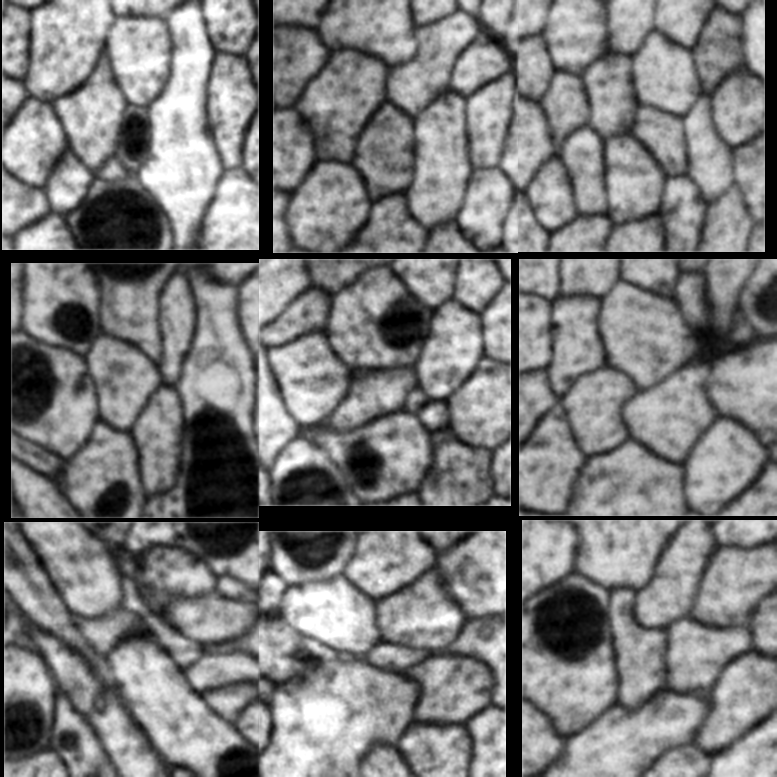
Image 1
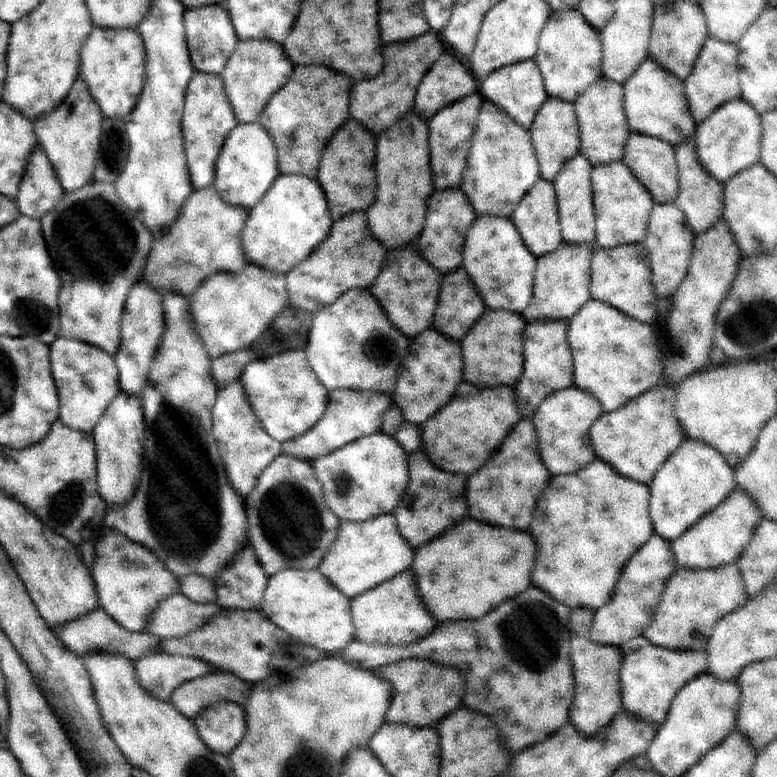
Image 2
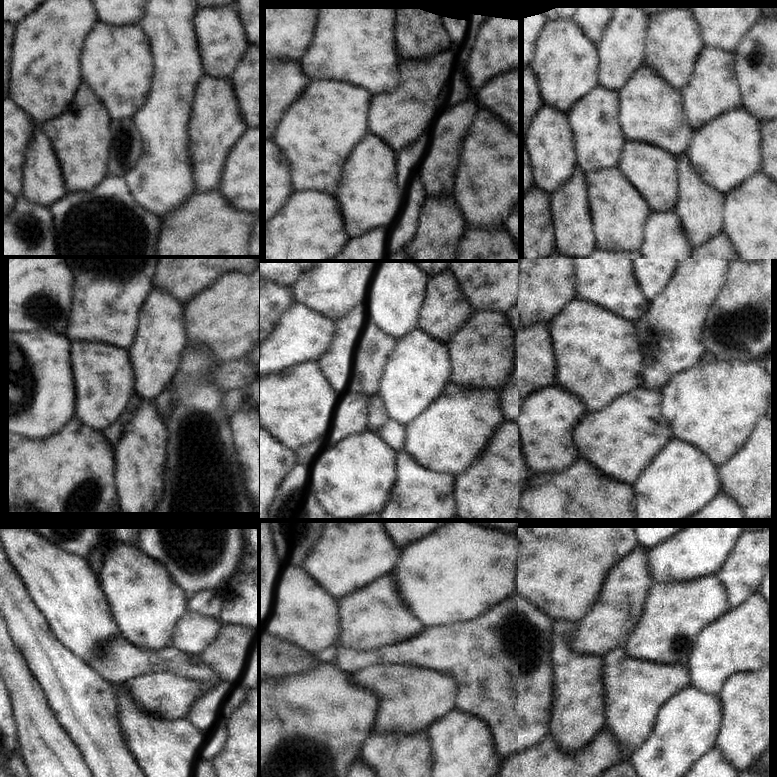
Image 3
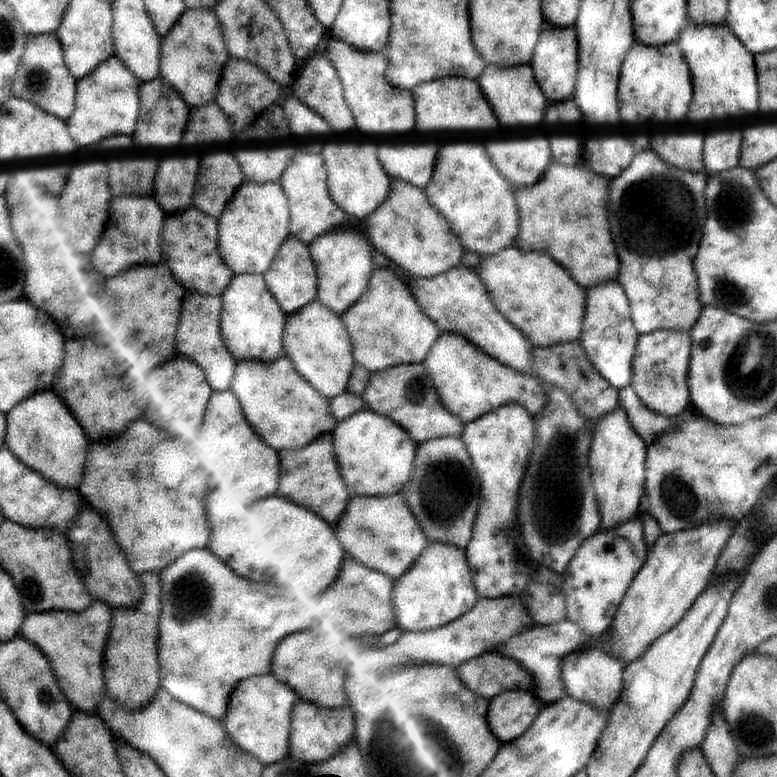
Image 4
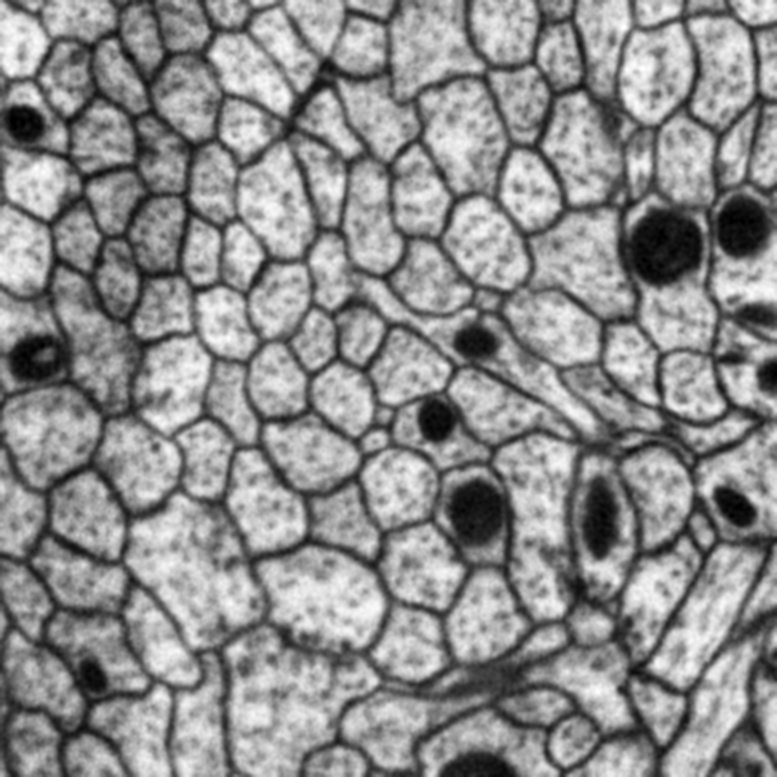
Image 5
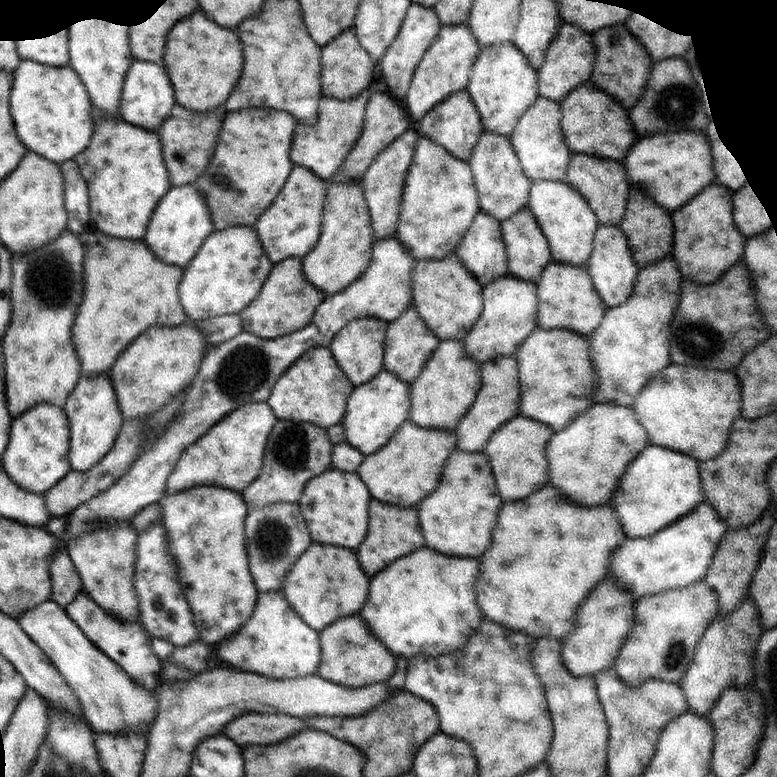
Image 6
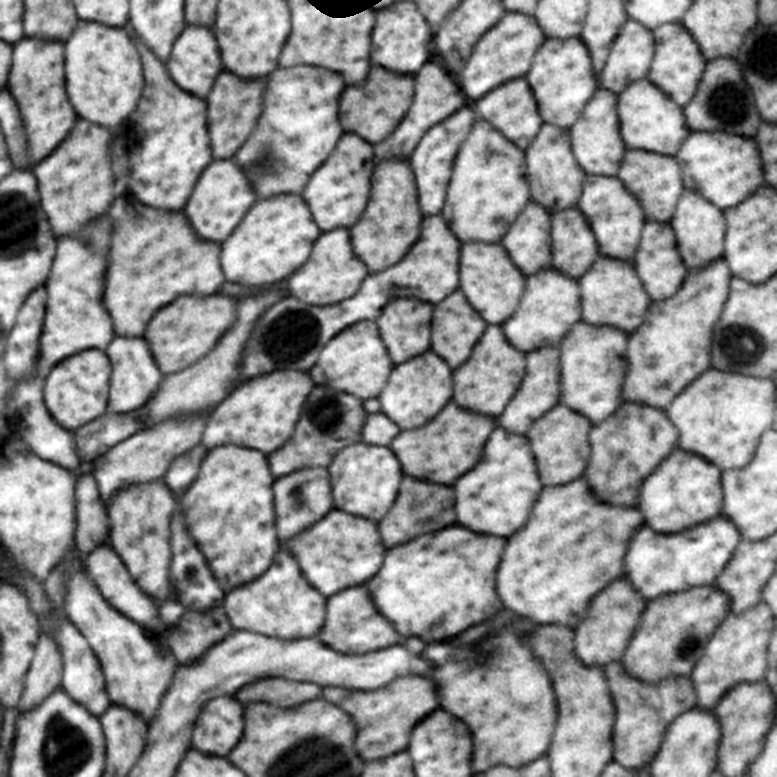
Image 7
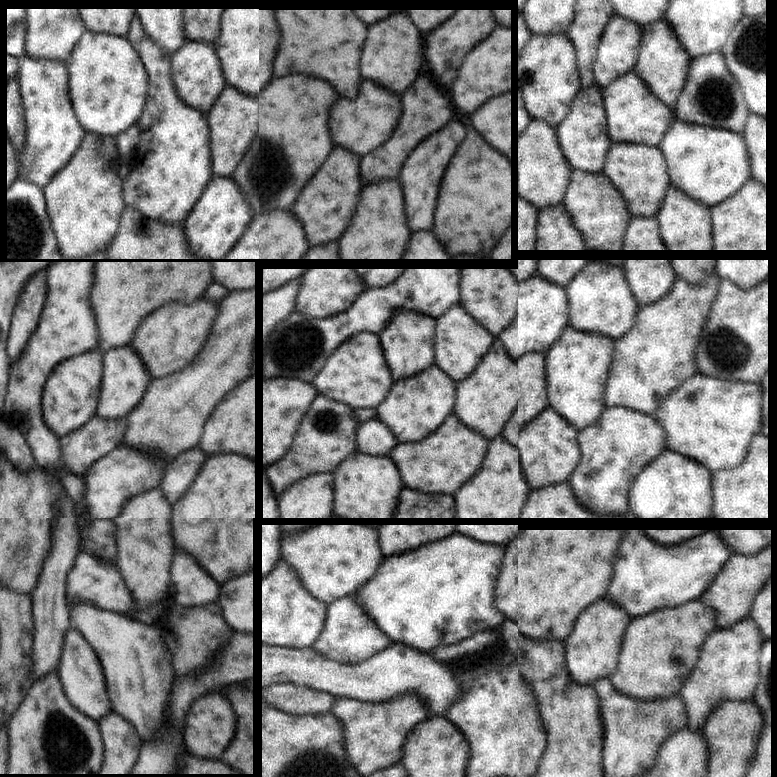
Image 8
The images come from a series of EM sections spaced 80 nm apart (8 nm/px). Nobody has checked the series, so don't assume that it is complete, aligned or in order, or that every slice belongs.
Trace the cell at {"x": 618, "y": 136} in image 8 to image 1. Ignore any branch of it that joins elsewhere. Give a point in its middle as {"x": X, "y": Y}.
{"x": 665, "y": 79}

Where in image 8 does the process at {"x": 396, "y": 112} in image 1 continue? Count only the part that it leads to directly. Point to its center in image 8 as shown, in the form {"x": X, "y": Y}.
{"x": 326, "y": 207}

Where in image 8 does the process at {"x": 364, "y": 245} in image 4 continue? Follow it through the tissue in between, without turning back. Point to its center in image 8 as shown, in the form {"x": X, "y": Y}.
{"x": 409, "y": 343}

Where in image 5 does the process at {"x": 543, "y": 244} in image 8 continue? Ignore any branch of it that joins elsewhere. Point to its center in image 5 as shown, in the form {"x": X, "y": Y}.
{"x": 199, "y": 265}

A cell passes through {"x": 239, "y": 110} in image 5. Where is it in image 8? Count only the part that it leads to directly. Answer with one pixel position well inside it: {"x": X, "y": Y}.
{"x": 503, "y": 121}

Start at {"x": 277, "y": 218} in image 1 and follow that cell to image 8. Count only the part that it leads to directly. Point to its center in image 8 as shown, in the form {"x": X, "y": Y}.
{"x": 141, "y": 267}

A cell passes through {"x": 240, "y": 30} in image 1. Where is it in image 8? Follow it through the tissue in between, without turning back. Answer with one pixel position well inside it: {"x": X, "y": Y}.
{"x": 197, "y": 73}

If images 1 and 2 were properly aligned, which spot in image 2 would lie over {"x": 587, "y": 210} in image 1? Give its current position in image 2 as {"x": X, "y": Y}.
{"x": 574, "y": 232}

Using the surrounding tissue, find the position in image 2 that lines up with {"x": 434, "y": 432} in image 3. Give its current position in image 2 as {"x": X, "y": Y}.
{"x": 447, "y": 434}

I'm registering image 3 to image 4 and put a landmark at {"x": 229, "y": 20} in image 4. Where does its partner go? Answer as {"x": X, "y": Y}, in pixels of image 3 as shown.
{"x": 530, "y": 33}

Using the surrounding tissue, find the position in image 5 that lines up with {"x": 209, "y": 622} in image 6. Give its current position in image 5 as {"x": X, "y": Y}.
{"x": 559, "y": 588}

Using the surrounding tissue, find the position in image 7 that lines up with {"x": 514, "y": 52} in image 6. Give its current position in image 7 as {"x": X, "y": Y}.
{"x": 580, "y": 40}

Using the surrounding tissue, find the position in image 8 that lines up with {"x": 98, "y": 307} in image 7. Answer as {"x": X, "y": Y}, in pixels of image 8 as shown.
{"x": 94, "y": 309}

